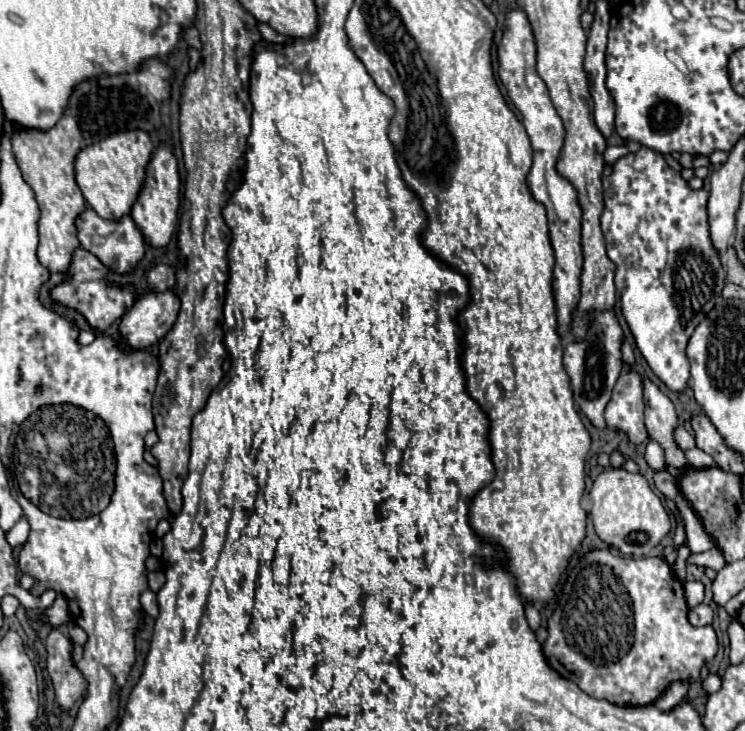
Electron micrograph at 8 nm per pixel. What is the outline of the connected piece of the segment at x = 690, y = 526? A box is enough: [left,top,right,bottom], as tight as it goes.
[675,495,715,553]

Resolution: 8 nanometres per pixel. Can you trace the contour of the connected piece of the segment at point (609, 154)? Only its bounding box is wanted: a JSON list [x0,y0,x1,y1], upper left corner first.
[603,145,627,165]

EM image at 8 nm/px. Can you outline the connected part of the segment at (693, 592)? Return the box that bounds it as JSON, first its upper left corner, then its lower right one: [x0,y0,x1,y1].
[685,583,703,609]

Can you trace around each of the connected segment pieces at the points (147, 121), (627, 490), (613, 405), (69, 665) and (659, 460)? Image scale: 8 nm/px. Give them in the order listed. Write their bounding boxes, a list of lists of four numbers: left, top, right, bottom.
[[7,59,171,273],[589,469,671,557],[605,363,649,445],[47,629,85,711],[644,444,666,471]]

